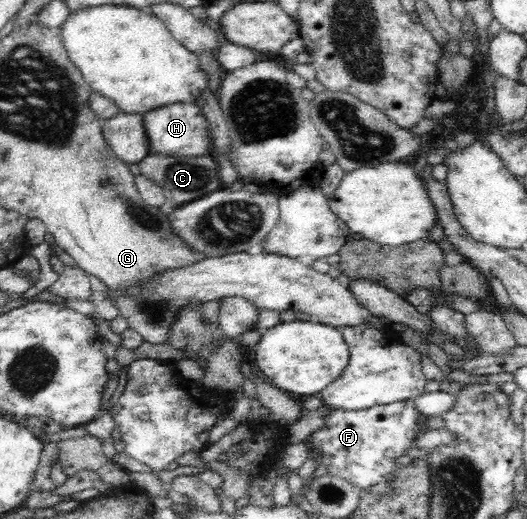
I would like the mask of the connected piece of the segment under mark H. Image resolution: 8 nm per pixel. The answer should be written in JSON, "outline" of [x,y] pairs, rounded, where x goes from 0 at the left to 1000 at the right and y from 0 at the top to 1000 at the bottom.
{"outline":[[[368,197],[319,200],[269,224],[285,297],[309,301],[400,301],[404,293],[402,266],[395,252],[397,239],[385,224],[381,208]]]}

